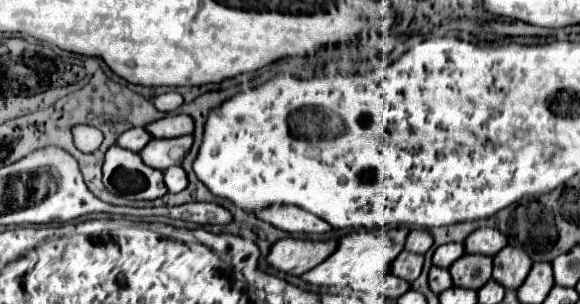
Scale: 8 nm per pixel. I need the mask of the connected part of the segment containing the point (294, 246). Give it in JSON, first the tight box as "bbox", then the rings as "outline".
{"bbox":[267,238,337,276],"outline":[[[283,238],[277,240],[269,254],[267,262],[279,272],[287,272],[291,276],[301,276],[307,270],[321,264],[327,256],[331,256],[337,248],[335,240],[327,242],[313,242],[313,240],[295,240],[295,238]]]}

